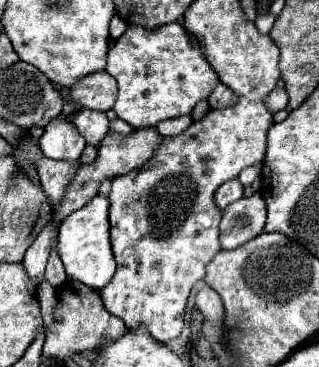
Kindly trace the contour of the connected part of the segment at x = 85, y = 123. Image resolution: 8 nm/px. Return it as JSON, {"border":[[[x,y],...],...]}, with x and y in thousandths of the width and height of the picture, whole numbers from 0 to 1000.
{"border":[[[260,294],[254,305],[241,305],[229,338],[241,343],[248,365],[273,381],[273,392],[292,392],[292,398],[310,398],[310,387],[342,354],[342,327],[329,305],[279,300],[279,294]]]}

